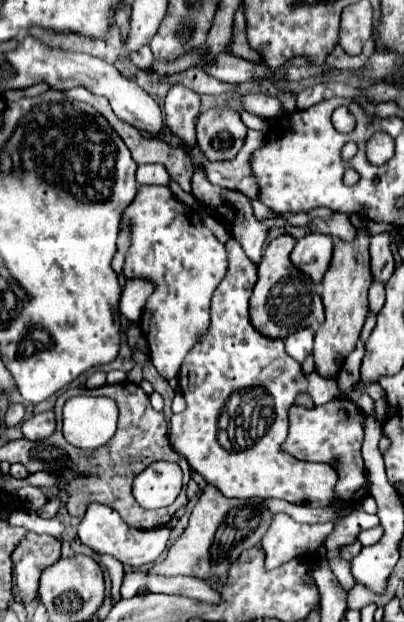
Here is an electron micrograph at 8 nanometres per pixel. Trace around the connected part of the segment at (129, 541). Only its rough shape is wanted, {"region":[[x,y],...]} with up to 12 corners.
{"region":[[90,503],[78,537],[132,567],[154,563],[172,527],[132,529],[112,507]]}

